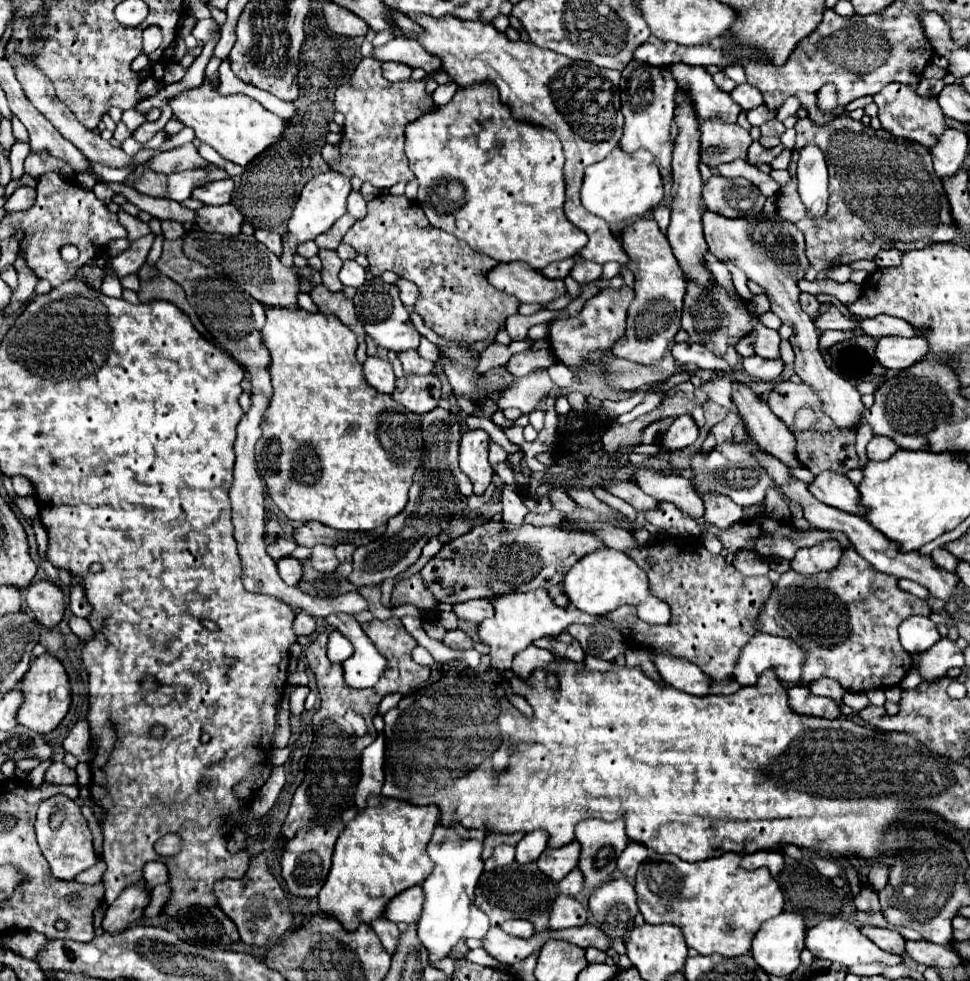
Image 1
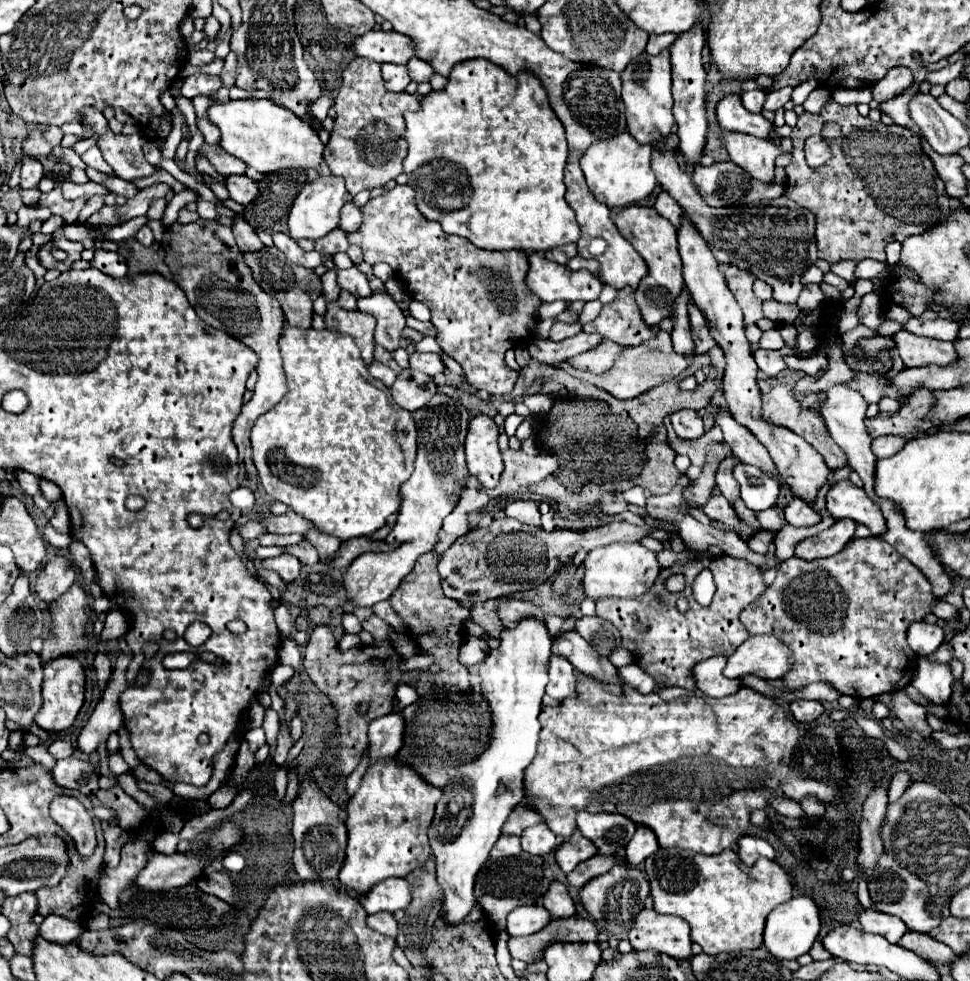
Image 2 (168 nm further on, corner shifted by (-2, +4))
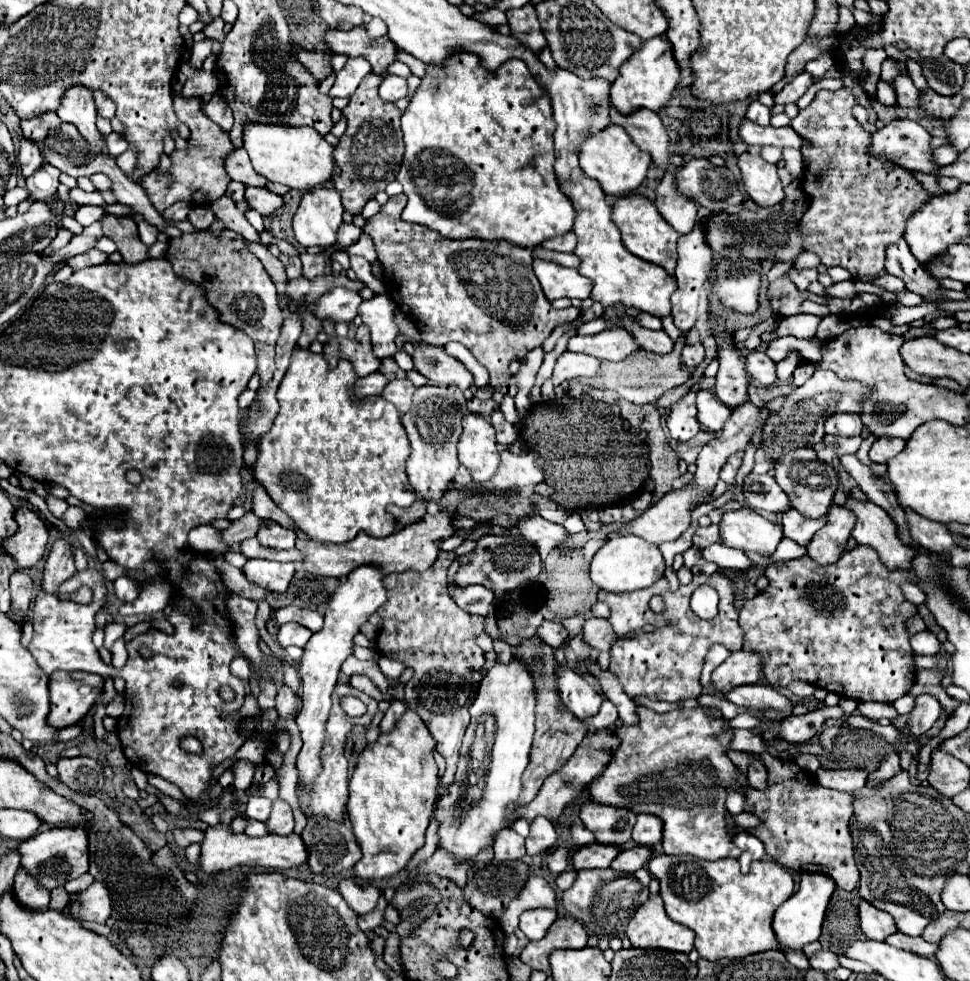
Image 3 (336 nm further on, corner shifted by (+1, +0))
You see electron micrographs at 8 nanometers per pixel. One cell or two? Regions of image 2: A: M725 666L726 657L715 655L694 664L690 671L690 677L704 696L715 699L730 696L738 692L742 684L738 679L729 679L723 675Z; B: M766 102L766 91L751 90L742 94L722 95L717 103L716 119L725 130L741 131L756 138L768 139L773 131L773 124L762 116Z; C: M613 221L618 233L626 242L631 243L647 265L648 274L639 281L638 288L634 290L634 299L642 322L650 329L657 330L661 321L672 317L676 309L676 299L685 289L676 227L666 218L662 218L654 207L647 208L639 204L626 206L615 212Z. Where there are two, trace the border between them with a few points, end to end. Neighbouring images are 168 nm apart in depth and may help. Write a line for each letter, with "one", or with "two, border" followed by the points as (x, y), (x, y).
A: one
B: two, border (740, 95), (741, 102), (750, 111), (760, 113)
C: one

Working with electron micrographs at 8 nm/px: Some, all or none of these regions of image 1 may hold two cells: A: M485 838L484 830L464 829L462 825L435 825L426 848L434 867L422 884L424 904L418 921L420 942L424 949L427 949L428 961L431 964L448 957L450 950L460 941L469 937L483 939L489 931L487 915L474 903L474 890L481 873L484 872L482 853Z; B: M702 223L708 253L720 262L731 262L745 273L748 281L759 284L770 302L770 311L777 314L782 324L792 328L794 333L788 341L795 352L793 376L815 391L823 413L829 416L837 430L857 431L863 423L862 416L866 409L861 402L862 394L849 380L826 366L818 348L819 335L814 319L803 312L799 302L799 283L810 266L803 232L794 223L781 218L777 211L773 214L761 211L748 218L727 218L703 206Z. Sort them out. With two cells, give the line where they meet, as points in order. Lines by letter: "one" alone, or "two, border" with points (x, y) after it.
A: one
B: one

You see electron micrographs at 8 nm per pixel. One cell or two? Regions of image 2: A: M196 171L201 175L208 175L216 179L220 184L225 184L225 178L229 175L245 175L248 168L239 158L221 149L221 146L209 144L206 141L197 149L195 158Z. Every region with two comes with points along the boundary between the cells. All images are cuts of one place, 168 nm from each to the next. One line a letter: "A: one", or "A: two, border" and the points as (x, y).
A: two, border (196, 156), (203, 156), (220, 174), (226, 177)

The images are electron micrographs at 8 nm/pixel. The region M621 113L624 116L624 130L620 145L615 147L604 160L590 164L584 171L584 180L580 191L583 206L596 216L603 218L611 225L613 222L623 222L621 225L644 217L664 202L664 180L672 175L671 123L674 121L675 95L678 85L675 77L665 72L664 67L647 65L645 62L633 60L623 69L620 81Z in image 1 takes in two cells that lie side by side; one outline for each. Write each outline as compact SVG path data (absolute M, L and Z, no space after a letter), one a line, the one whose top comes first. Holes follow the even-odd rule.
M633 60L623 69L620 81L621 113L624 116L624 130L620 149L632 154L639 149L648 150L655 158L663 180L672 175L671 123L674 121L675 95L678 85L675 77L665 72L664 67L647 65Z
M615 147L604 160L590 164L584 171L584 180L580 191L583 206L596 216L603 218L611 225L613 222L623 222L621 225L644 217L664 202L664 180L655 158L651 152L639 149L632 154Z

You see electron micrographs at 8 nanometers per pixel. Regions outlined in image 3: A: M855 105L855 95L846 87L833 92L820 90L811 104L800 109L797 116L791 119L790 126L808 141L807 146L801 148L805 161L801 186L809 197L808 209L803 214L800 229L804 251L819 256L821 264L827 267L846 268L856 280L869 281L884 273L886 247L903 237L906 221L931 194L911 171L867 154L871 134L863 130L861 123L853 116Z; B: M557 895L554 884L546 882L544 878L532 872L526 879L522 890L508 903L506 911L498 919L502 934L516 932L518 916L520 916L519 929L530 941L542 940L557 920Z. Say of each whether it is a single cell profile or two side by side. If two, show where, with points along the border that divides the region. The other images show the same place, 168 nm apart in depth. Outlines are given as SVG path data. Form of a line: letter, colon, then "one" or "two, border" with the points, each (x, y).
A: one
B: two, border (555, 909), (540, 906), (526, 909), (519, 915)

